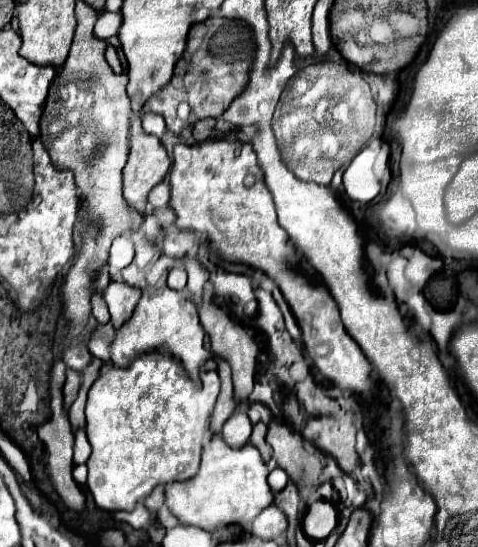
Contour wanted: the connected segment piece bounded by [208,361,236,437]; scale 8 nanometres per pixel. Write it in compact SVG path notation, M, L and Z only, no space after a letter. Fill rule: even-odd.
M218 363L218 369L220 369L220 381L222 381L222 389L220 389L220 399L216 401L216 407L214 407L214 413L210 417L210 433L212 437L220 435L220 429L224 425L224 421L232 415L236 403L232 399L232 379L230 379L230 367L226 363Z

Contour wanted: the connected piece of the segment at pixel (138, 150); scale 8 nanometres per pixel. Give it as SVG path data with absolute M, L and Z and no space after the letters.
M136 115L132 119L132 127L130 127L130 151L124 167L124 201L128 203L128 207L134 207L138 213L144 213L150 189L164 179L164 175L170 169L170 164L171 160L168 160L166 149L162 147L160 139L146 133L140 125L140 117Z

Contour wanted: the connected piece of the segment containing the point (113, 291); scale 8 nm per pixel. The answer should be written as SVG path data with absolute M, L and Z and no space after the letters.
M110 283L104 291L104 301L110 311L110 321L114 329L118 329L134 311L136 301L140 299L140 291L126 283Z

